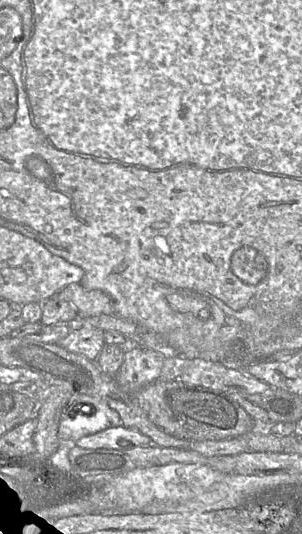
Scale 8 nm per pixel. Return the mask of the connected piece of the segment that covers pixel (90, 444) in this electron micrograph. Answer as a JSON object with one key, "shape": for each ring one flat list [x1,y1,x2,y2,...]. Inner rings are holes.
{"shape":[[124,426,108,428,101,432,84,436,75,442,83,449,130,449,133,447,147,447,153,445,152,440,137,430]]}

